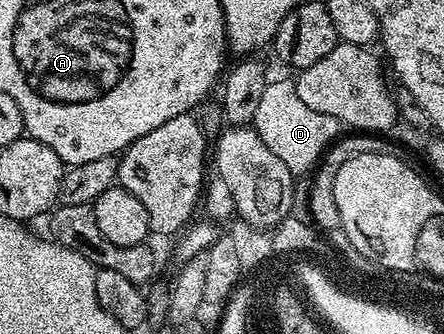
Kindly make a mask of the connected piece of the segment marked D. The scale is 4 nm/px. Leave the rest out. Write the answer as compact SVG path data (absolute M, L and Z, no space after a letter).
M272 80L261 94L261 103L257 107L257 115L253 128L261 135L261 141L293 175L310 174L318 166L329 146L340 136L341 126L333 115L321 115L321 111L313 111L301 103L297 96L294 80Z

